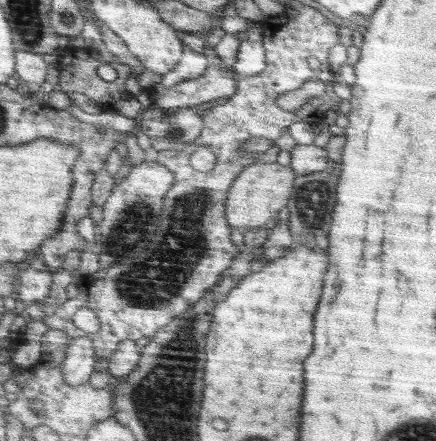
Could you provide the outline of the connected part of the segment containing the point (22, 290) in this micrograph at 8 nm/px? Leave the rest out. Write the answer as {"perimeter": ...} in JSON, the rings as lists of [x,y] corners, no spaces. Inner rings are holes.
{"perimeter":[[[26,268],[20,272],[18,278],[17,293],[19,298],[25,304],[46,298],[50,293],[52,281],[53,272],[48,268],[45,270]]]}

